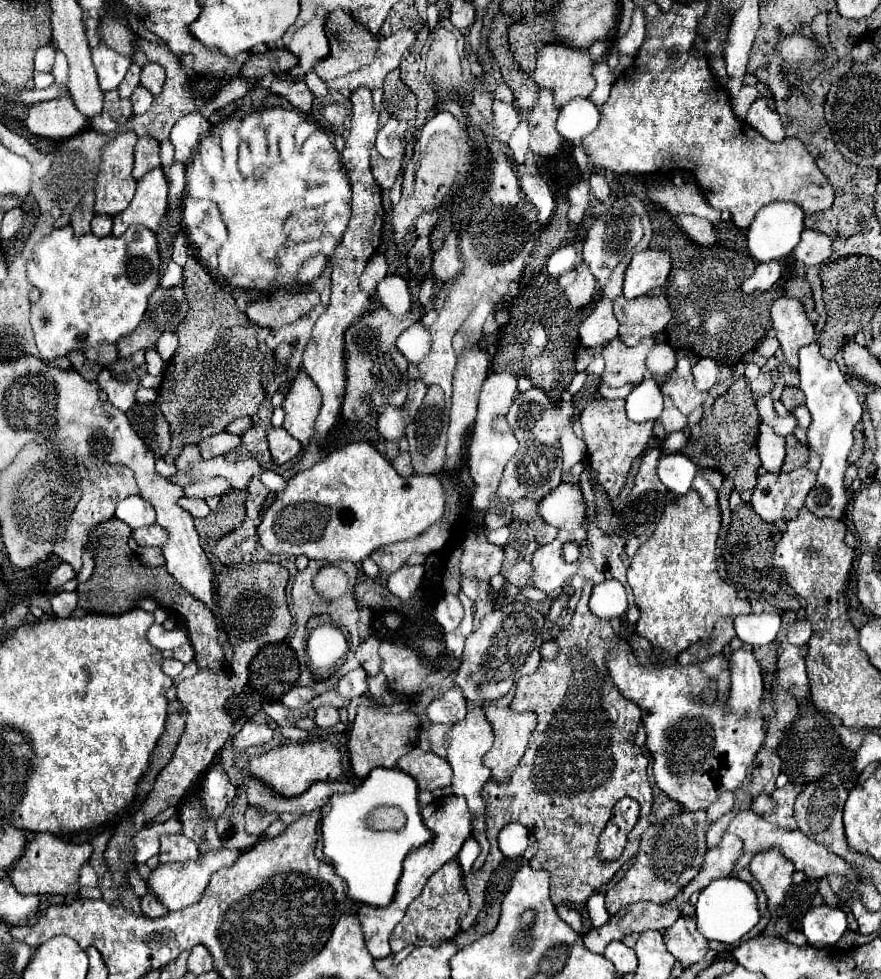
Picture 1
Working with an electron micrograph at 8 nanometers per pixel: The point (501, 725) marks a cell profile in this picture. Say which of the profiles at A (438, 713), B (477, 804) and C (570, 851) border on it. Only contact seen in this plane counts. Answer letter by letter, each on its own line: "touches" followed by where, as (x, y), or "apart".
A: apart
B: touches (490, 747)
C: touches (527, 744)

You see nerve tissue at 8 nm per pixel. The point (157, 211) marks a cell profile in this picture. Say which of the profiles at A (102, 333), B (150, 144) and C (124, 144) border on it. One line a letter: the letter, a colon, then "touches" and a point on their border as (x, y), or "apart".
A: touches (134, 225)
B: touches (149, 171)
C: touches (128, 203)

